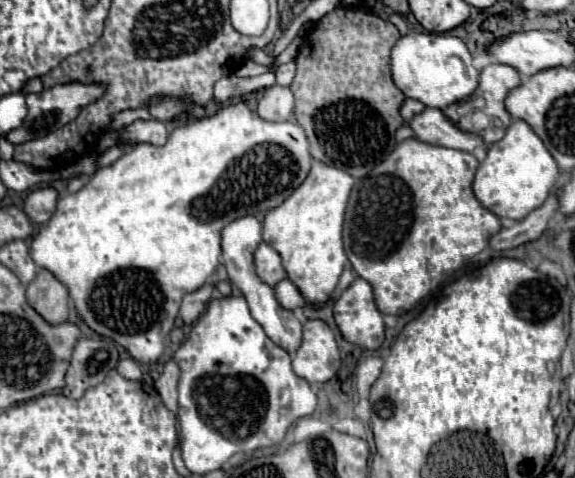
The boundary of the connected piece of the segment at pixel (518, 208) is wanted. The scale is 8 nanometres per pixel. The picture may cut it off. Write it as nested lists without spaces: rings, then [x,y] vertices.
[[[516,119],[506,129],[504,139],[494,143],[488,149],[486,159],[480,163],[474,179],[474,195],[486,209],[494,211],[498,217],[524,219],[546,201],[558,175],[558,163],[544,147],[542,139],[532,131],[526,121]]]

